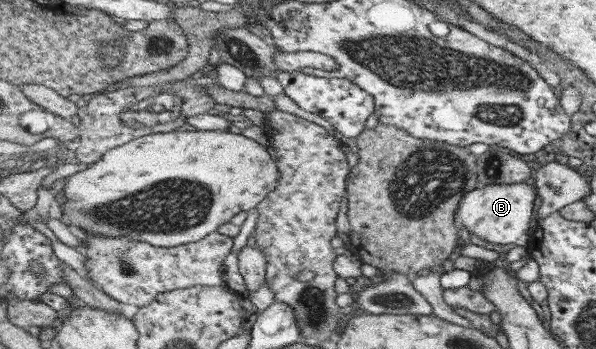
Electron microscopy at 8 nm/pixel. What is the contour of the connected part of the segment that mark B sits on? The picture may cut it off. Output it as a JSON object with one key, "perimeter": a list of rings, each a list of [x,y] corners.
{"perimeter":[[[527,182],[517,184],[505,184],[496,186],[479,186],[473,190],[465,199],[460,203],[457,210],[454,222],[457,226],[466,229],[468,233],[471,232],[473,236],[478,236],[481,240],[497,245],[515,244],[519,247],[527,248],[531,236],[529,232],[529,224],[533,220],[533,210],[535,210],[535,200],[538,198],[538,192],[535,192],[533,186],[529,186]]]}

